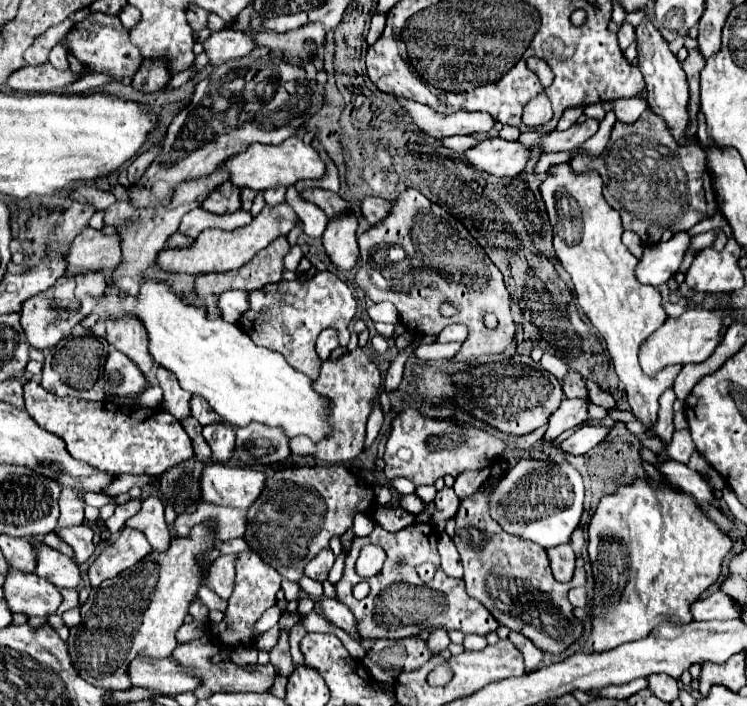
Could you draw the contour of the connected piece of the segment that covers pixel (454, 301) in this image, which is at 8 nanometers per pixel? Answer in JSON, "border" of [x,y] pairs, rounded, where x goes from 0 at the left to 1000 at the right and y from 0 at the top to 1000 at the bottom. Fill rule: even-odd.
{"border":[[[542,268],[531,276],[523,288],[521,305],[481,333],[481,353],[478,404],[502,429],[523,426],[545,469],[582,475],[606,458],[620,458],[628,466],[614,500],[601,508],[601,514],[633,514],[639,508],[663,506],[687,486],[689,458],[684,449],[684,418],[671,384],[614,310],[574,285],[558,268]],[[523,350],[537,350],[542,367],[526,373],[521,367]],[[593,429],[606,432],[612,446],[593,449],[588,441]],[[652,443],[665,446],[668,458],[663,466],[649,463],[647,449]]]}

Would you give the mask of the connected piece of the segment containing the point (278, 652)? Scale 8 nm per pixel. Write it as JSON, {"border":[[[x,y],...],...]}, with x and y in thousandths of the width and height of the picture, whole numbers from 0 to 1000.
{"border":[[[376,894],[373,911],[363,922],[363,939],[371,948],[376,959],[387,959],[387,950],[392,950],[390,939],[390,925],[387,925],[387,908],[384,908],[384,894]]]}

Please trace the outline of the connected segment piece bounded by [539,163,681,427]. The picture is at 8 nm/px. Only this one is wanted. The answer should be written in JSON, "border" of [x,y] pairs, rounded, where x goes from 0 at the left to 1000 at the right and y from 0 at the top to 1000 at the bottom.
{"border":[[[762,231],[738,234],[722,265],[735,313],[740,319],[746,367],[767,395],[772,426],[780,443],[813,486],[823,525],[837,545],[845,582],[861,602],[871,605],[880,593],[880,568],[885,557],[901,545],[901,537],[912,520],[893,520],[890,525],[880,528],[880,534],[866,534],[855,520],[855,486],[893,452],[888,438],[888,418],[880,407],[853,398],[850,378],[855,375],[855,367],[834,347],[831,307],[810,285],[805,268],[807,254],[799,242],[770,245]]]}

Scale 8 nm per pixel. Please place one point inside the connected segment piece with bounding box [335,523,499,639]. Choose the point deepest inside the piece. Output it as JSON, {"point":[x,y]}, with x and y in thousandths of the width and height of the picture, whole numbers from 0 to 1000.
{"point":[531,841]}

